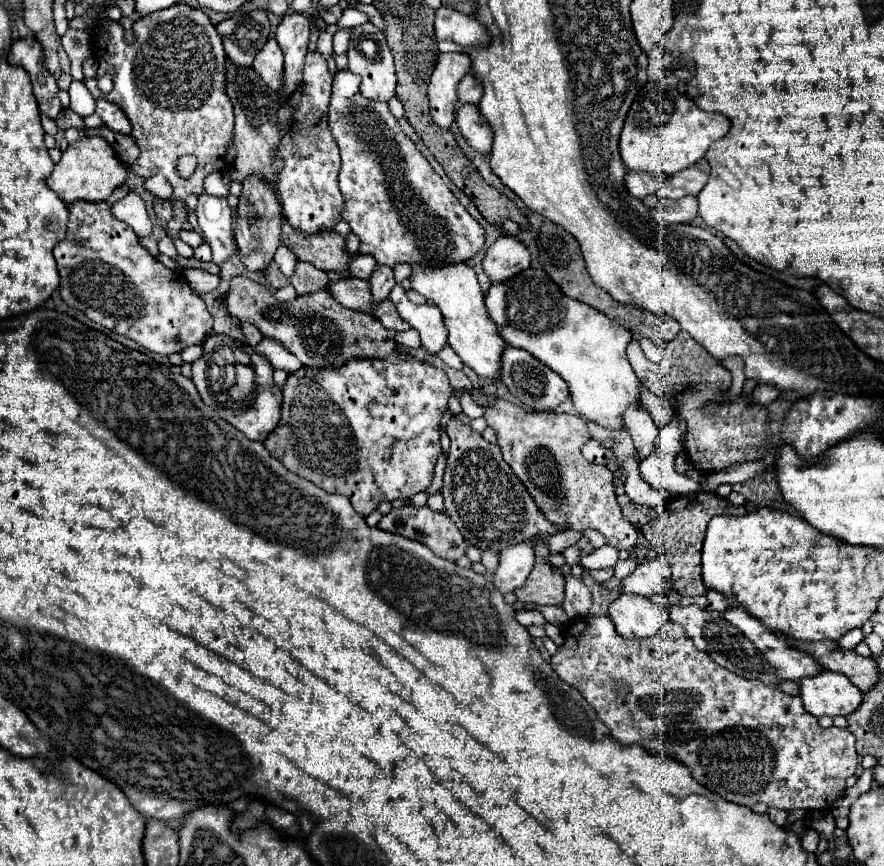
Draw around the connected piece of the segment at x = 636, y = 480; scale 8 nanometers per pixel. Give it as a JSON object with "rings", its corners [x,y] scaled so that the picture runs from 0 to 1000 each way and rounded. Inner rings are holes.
{"rings":[[[722,524],[717,527],[710,527],[704,536],[706,540],[706,550],[708,550],[708,557],[706,557],[706,566],[708,570],[713,573],[715,580],[719,582],[731,582],[731,584],[751,584],[758,575],[762,575],[762,570],[758,568],[751,568],[751,566],[742,566],[738,564],[726,550],[724,550],[724,529]]]}

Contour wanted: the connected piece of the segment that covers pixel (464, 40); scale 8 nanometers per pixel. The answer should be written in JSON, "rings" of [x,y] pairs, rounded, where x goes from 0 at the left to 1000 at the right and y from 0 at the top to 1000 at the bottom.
{"rings":[[[498,7],[491,16],[491,39],[495,46],[509,46],[520,53],[548,51],[554,46],[550,32],[536,21]]]}

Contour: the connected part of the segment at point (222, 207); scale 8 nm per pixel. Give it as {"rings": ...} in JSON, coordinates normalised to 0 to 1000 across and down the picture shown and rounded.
{"rings":[[[226,224],[222,238],[224,259],[231,277],[240,286],[240,303],[251,305],[267,293],[267,275],[262,266],[262,242],[256,229]]]}

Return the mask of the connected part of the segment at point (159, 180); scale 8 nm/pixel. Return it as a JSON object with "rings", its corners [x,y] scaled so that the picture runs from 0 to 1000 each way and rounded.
{"rings":[[[182,201],[169,204],[163,215],[165,215],[167,222],[172,222],[174,226],[179,226],[183,231],[190,231],[195,226],[195,216],[190,208]]]}

